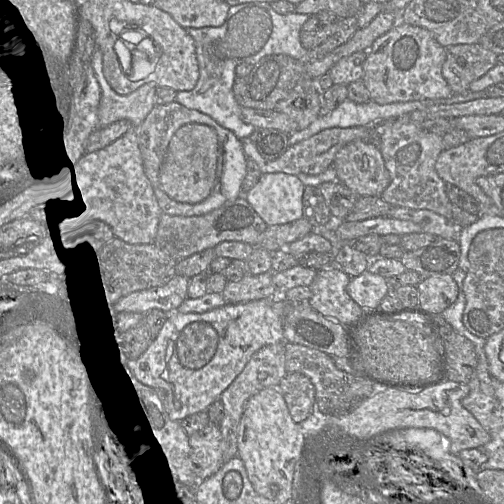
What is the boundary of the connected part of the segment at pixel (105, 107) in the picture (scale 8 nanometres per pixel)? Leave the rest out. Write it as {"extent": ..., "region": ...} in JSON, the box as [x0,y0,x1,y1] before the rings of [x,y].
{"extent":[91,45,155,128],"region":[[[95,45],[91,58],[96,79],[101,88],[101,99],[98,106],[99,126],[108,126],[118,120],[126,119],[133,128],[137,128],[145,120],[155,104],[154,82],[146,83],[128,95],[116,93],[103,73],[103,54]]]}

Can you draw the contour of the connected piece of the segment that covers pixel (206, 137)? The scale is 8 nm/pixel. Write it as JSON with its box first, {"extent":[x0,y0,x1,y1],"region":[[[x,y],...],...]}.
{"extent":[160,123,218,204],"region":[[[189,123],[172,136],[160,169],[162,190],[173,200],[196,204],[205,200],[214,187],[218,157],[218,136],[205,124]]]}

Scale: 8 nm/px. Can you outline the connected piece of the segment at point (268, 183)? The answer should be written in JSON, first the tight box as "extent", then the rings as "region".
{"extent":[243,173,304,226],"region":[[[262,173],[257,184],[243,196],[264,222],[272,226],[304,217],[304,189],[297,175]]]}

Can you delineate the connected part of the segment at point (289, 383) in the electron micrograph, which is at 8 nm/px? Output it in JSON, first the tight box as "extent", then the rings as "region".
{"extent":[278,373,315,424],"region":[[[287,373],[278,389],[284,397],[289,413],[297,424],[304,423],[315,411],[315,387],[302,373]]]}

